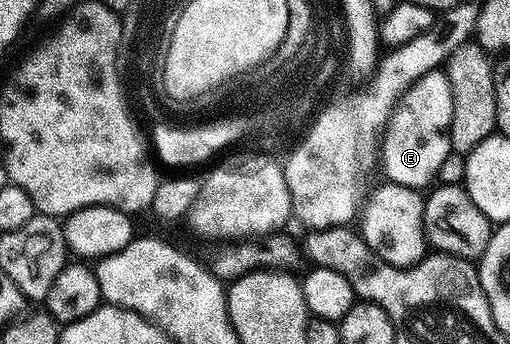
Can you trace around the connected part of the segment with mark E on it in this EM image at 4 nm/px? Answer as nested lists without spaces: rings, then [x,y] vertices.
[[[446,71],[425,74],[399,101],[383,140],[383,172],[388,181],[406,188],[426,189],[436,183],[441,162],[452,155],[453,90]]]

